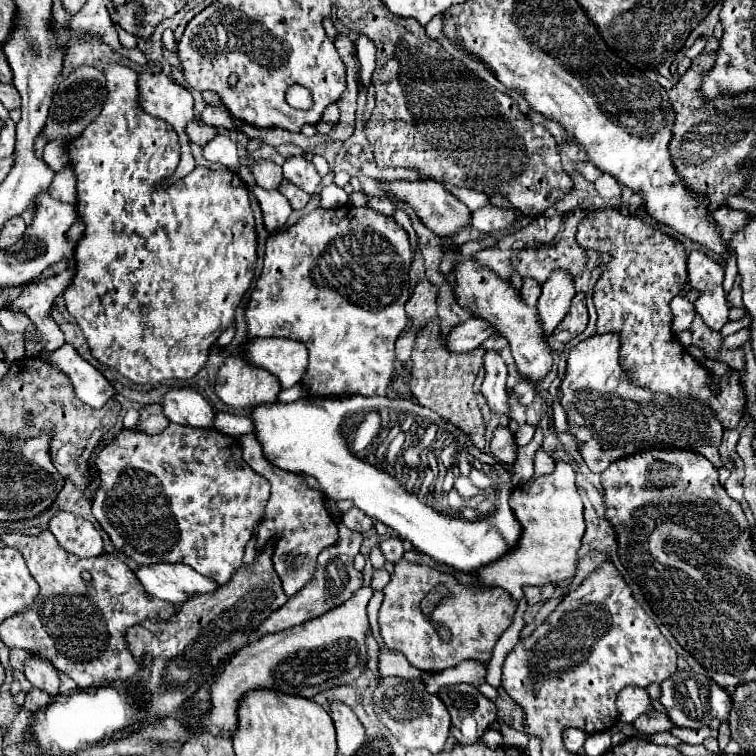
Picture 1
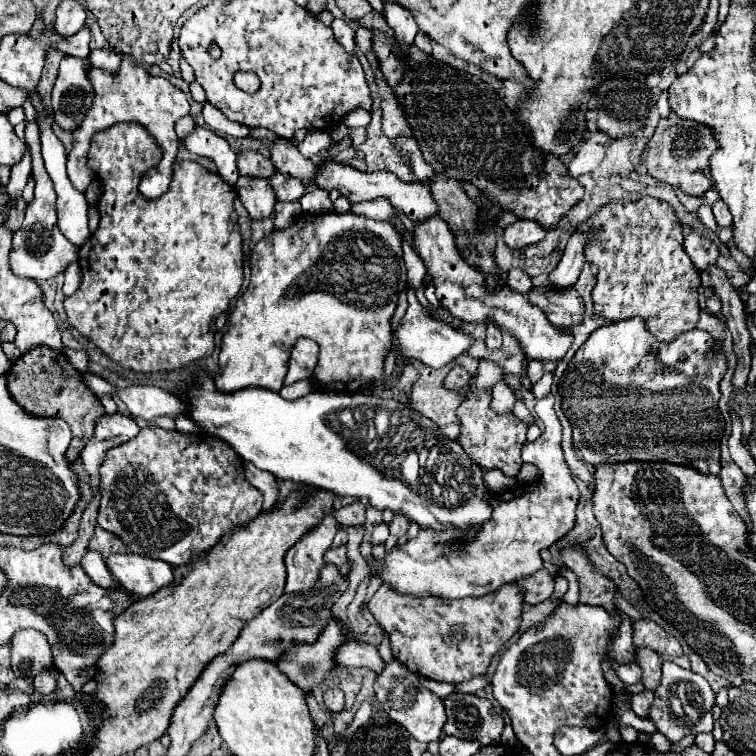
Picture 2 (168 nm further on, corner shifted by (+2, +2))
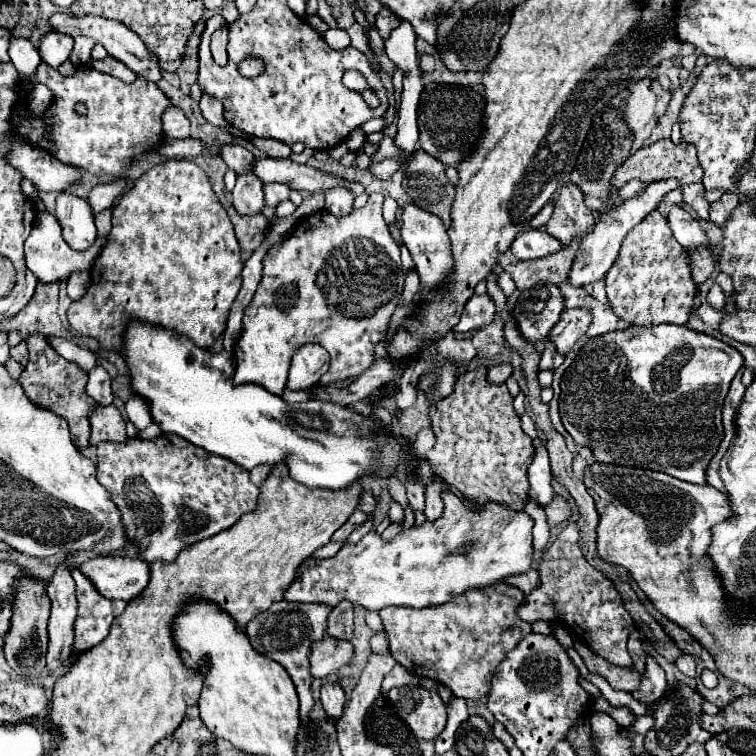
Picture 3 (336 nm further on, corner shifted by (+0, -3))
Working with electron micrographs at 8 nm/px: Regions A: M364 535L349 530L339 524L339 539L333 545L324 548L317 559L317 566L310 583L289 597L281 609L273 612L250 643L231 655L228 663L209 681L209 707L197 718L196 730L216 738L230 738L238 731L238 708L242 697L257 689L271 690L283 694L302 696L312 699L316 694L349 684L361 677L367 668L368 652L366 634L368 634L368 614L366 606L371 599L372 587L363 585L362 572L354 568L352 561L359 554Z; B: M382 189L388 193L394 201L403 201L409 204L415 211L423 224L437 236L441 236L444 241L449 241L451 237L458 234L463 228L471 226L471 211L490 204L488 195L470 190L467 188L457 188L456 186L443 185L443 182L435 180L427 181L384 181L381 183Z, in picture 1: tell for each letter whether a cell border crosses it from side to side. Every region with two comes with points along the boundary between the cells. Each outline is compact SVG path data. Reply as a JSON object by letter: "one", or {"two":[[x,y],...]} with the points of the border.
{"A":{"two":[[363,585],[340,605],[335,605],[320,615],[287,629],[262,634],[250,642]]},"B":{"two":[[446,186],[450,192],[471,210]]}}

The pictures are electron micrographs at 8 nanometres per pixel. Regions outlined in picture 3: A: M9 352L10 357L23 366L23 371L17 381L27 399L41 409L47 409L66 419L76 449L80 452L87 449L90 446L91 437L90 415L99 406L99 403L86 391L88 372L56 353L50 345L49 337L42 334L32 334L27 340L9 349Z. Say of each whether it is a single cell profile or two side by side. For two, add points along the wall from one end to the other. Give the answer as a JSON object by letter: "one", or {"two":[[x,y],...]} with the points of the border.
{"A":{"two":[[26,340],[27,361],[25,366]]}}

